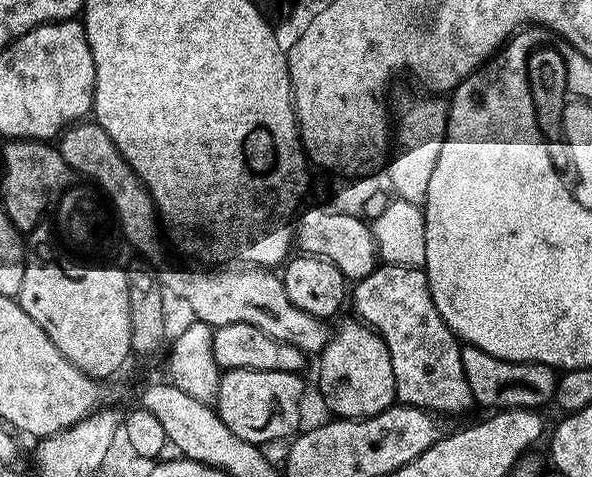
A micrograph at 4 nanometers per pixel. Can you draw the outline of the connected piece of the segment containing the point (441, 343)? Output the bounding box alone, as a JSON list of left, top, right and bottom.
[350,265,473,416]

